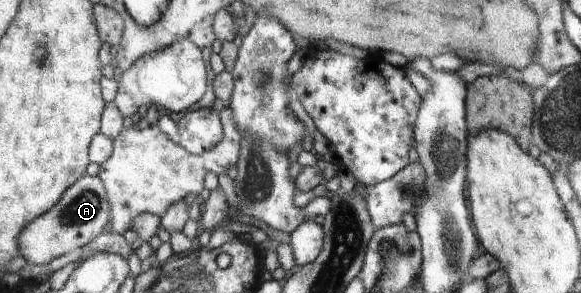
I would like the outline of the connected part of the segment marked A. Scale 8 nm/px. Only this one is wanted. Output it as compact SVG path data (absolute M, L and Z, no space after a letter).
M91 175L83 177L69 189L64 200L52 211L29 225L21 235L21 256L33 265L49 265L51 261L86 247L111 226L110 195L101 179Z

